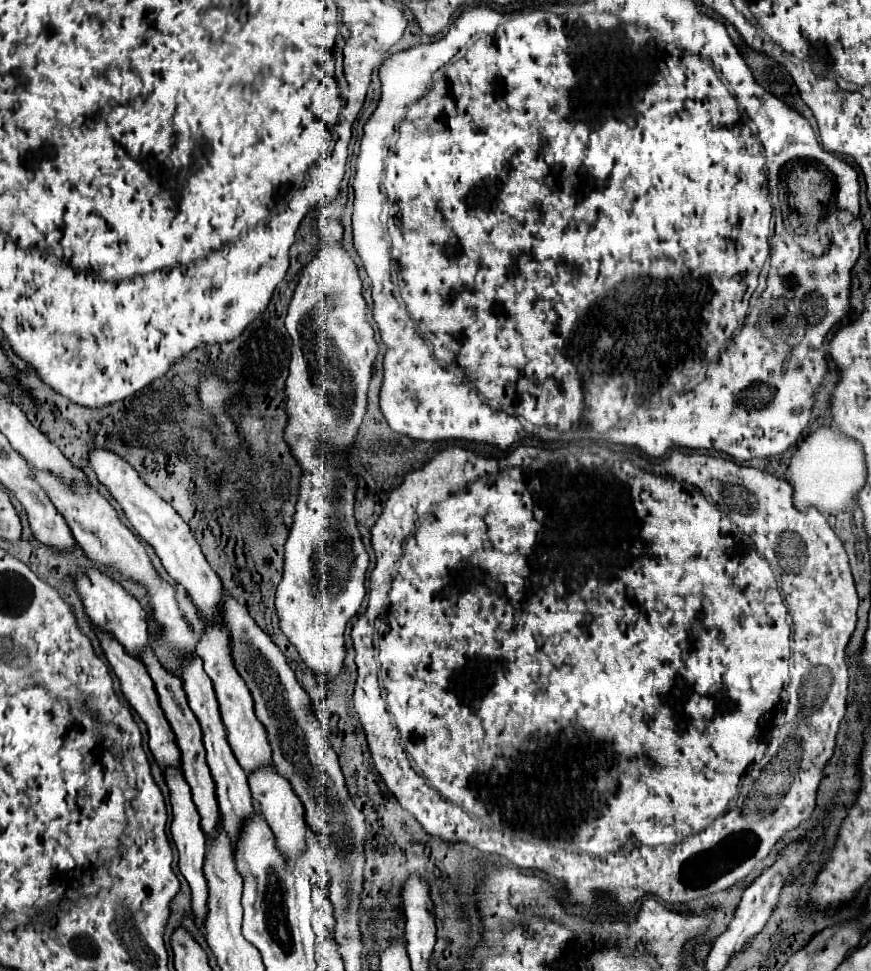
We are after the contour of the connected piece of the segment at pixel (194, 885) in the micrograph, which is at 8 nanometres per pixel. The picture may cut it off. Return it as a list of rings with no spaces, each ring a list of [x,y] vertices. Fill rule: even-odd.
[[[164,770],[166,774],[166,784],[170,788],[170,800],[172,800],[172,810],[174,810],[174,822],[172,822],[172,838],[174,844],[178,848],[180,854],[180,872],[184,874],[184,878],[188,880],[190,888],[192,888],[192,914],[194,914],[194,922],[200,928],[200,932],[204,932],[204,920],[206,920],[206,878],[202,872],[204,860],[206,860],[206,836],[200,830],[200,816],[198,810],[194,808],[192,796],[190,796],[190,786],[186,784],[184,776],[178,770]]]

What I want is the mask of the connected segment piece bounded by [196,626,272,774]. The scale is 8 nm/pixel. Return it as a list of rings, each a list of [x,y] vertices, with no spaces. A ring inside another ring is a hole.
[[[210,626],[206,630],[206,634],[202,636],[202,640],[196,644],[196,654],[204,660],[204,670],[214,682],[222,722],[224,722],[226,734],[228,734],[228,742],[232,746],[236,760],[244,768],[244,772],[252,774],[258,768],[272,766],[272,752],[270,752],[270,744],[266,740],[266,730],[262,728],[262,724],[258,724],[258,718],[254,716],[254,704],[252,704],[250,692],[248,692],[244,680],[234,670],[234,662],[230,656],[230,644],[228,644],[228,632],[222,630],[220,626]]]

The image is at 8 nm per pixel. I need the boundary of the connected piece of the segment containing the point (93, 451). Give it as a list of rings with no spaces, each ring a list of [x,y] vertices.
[[[90,448],[90,466],[96,472],[98,480],[106,486],[110,496],[120,504],[128,522],[134,526],[134,530],[154,548],[166,572],[180,586],[186,588],[186,592],[190,594],[190,598],[194,600],[202,616],[204,618],[210,616],[210,620],[216,618],[218,608],[222,604],[222,594],[224,594],[222,582],[206,562],[200,550],[200,544],[192,536],[188,524],[178,516],[178,512],[168,502],[164,502],[150,486],[144,484],[144,480],[130,464],[126,464],[126,460],[122,460],[120,456],[114,456],[114,452],[110,452],[108,448]]]

